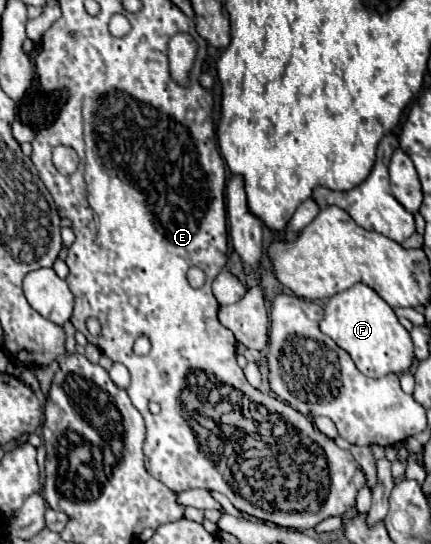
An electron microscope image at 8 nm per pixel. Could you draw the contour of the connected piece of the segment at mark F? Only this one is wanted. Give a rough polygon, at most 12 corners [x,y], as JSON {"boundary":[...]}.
{"boundary":[[364,283],[326,301],[320,329],[366,377],[408,371],[410,333]]}

